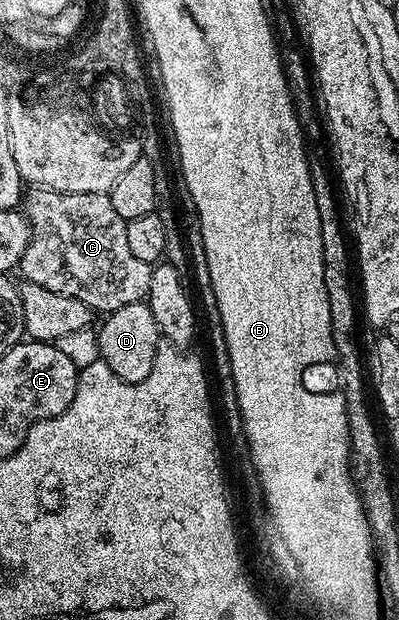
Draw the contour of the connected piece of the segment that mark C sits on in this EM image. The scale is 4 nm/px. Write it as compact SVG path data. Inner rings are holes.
M34 187L33 192L24 197L23 215L29 221L29 245L23 254L19 265L19 272L25 275L24 279L35 286L43 286L47 290L55 290L55 294L67 294L71 298L79 298L96 302L96 300L117 300L113 302L141 302L148 297L149 287L151 286L151 274L153 268L147 262L139 262L139 258L135 258L131 245L127 242L127 226L125 220L119 218L115 206L111 206L111 198L106 193L99 194L71 194L70 192L60 192L59 190L51 190L50 188Z

